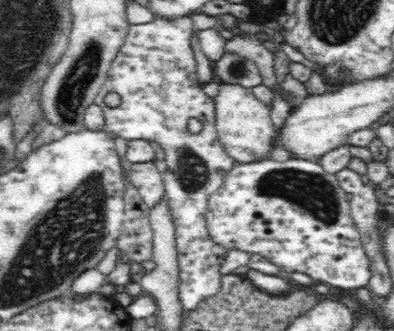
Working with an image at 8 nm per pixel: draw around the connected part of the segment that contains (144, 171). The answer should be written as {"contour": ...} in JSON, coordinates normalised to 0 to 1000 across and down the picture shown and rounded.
{"contour":[[[391,486],[373,492],[335,492],[330,544],[338,568],[358,589],[363,610],[383,628],[416,598],[419,562],[411,523],[404,520]]]}

